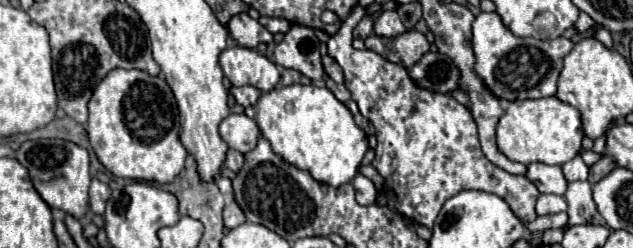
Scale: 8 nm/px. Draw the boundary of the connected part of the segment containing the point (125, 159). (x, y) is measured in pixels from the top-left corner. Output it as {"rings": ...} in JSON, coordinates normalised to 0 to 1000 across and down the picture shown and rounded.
{"rings":[[[180,274],[152,347],[139,411],[139,548],[155,645],[183,718],[262,742],[291,677],[297,629],[281,532],[281,435],[256,306],[237,306],[227,282]]]}

